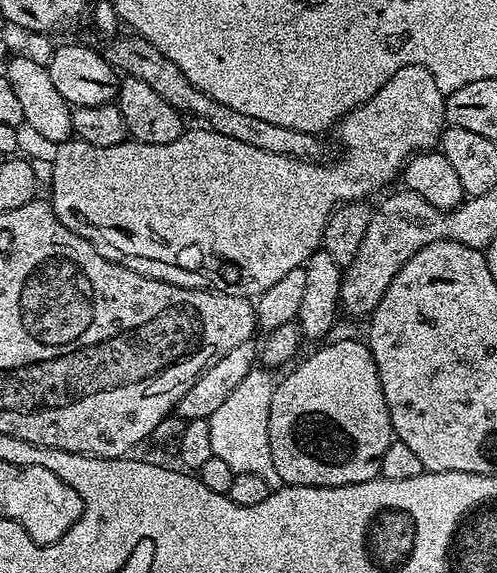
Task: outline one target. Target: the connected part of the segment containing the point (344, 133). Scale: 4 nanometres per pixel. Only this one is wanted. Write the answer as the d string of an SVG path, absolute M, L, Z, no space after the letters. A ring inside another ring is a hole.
M408 65L396 73L383 85L375 95L364 105L352 109L343 119L338 120L336 132L342 142L342 156L335 163L322 161L307 161L305 159L293 159L287 155L276 153L264 153L264 149L255 149L253 145L244 145L244 141L232 141L232 137L224 137L224 133L216 133L212 129L206 131L183 130L176 141L168 145L148 145L127 141L120 145L108 145L107 147L93 147L83 139L71 137L67 143L58 144L58 152L53 163L49 164L50 171L50 195L48 202L53 207L56 217L72 233L84 237L104 257L108 257L114 263L124 265L144 277L159 279L165 283L171 283L177 287L195 287L205 291L222 291L226 295L245 295L257 297L263 295L271 285L276 285L280 277L297 267L303 266L310 258L313 251L322 247L324 229L328 225L328 217L342 203L357 203L369 200L369 195L377 193L381 187L389 185L393 179L401 176L402 168L407 159L413 159L415 155L437 148L442 138L446 122L446 100L440 89L436 89L436 81L428 69L420 65Z

